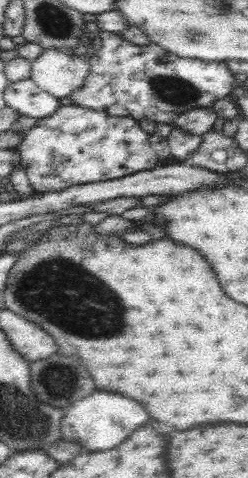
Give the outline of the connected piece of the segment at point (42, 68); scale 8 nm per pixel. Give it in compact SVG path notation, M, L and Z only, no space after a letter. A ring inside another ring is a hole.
M43 49L31 61L31 81L56 98L67 97L81 87L89 71L89 60L84 55L75 55L65 49Z

